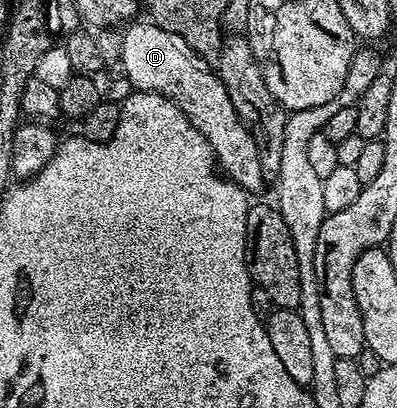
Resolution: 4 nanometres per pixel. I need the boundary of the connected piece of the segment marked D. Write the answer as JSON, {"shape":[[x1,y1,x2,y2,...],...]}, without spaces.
{"shape":[[151,22,140,23,129,23,122,32,118,64,124,67,131,87,141,92,157,92,172,100,212,147,219,171,245,192,255,194,266,183,266,177,258,162,258,148,254,146,252,133,234,110,234,102,230,102,226,86,222,86,215,71,198,58,198,54,194,54,178,34,162,30]]}

